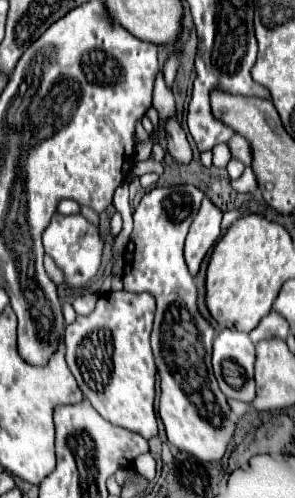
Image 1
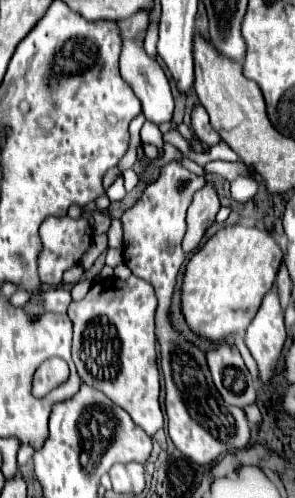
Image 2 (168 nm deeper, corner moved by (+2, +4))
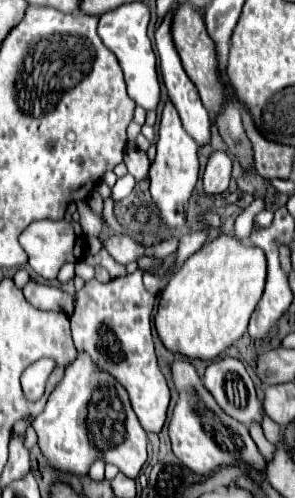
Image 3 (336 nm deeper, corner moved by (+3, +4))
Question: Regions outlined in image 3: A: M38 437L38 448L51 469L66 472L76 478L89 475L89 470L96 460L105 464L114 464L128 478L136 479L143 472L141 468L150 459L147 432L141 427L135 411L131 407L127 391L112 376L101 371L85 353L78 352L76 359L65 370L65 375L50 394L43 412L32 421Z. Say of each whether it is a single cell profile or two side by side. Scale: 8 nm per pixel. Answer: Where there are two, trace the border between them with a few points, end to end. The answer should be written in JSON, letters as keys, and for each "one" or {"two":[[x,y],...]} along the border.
{"A":"one"}

